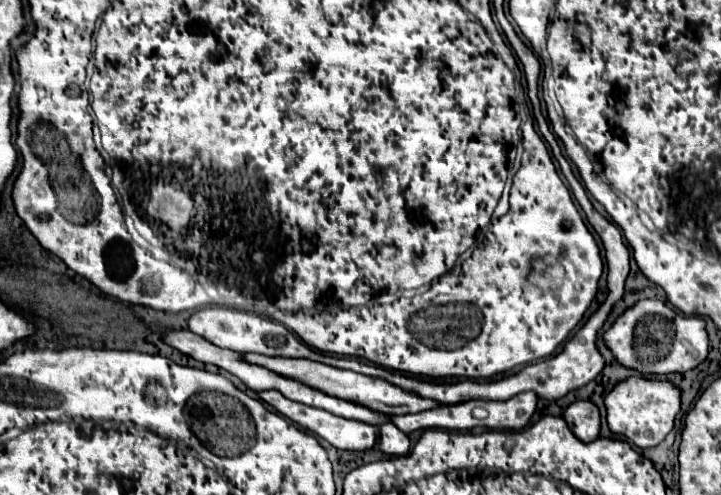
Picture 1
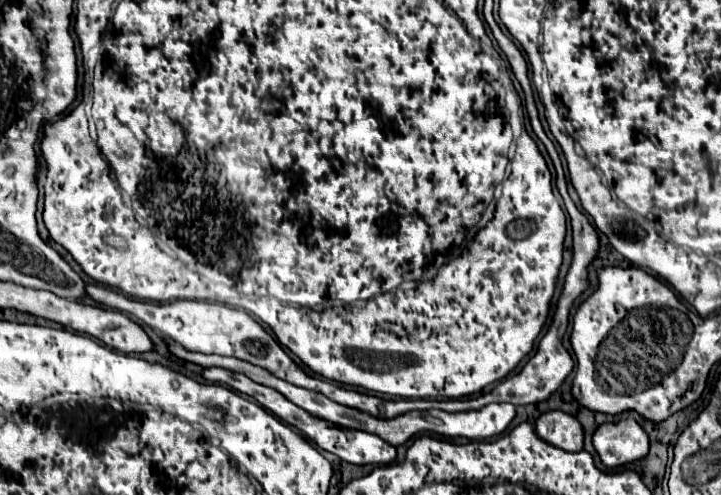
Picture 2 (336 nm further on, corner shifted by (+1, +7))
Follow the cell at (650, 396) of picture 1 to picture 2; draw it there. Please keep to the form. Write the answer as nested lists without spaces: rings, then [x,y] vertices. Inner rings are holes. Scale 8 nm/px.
[[[629,415],[617,423],[603,423],[593,435],[593,449],[605,467],[615,469],[643,459],[649,451],[649,437],[639,421]]]

